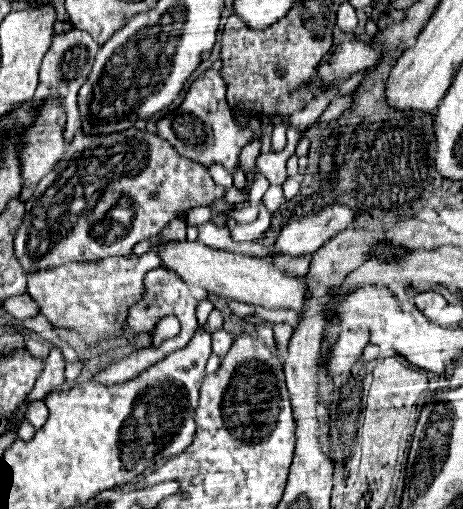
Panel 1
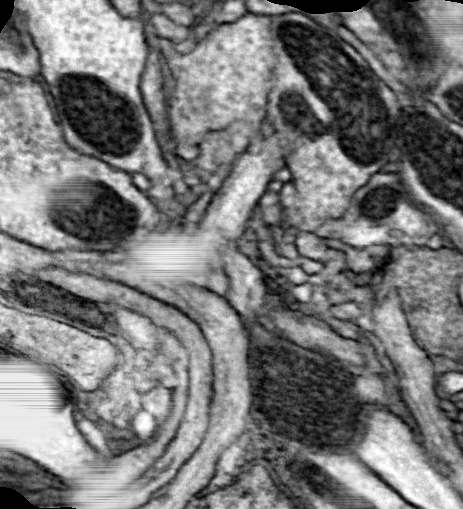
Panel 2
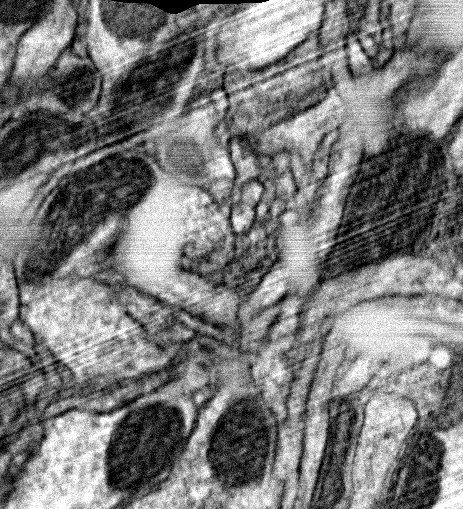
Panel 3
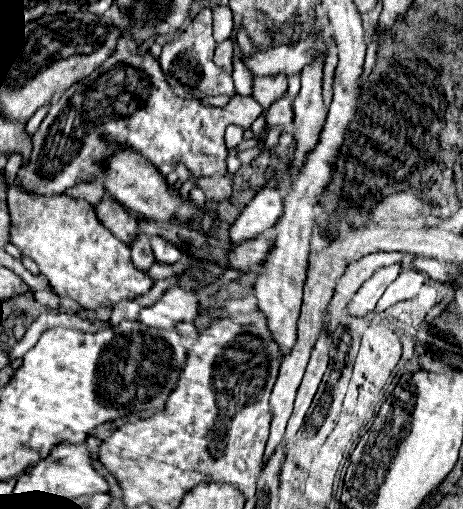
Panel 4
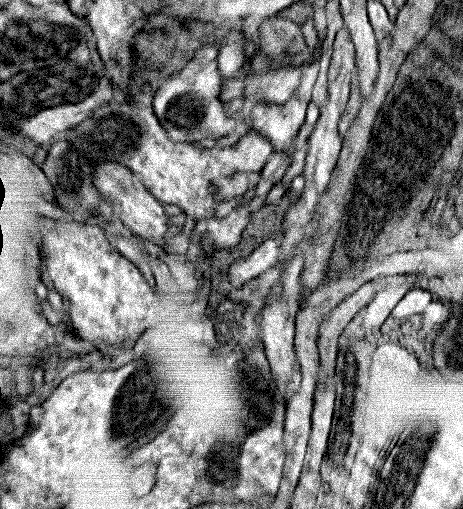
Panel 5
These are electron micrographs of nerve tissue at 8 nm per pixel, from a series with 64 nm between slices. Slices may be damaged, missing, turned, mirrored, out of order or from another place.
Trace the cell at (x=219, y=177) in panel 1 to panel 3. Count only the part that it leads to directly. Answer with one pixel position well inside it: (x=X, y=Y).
(x=222, y=191)

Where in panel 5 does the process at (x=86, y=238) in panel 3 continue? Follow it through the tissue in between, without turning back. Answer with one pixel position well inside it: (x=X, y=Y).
(x=128, y=135)

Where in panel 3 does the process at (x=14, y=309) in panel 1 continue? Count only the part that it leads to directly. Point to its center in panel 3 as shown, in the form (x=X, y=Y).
(x=21, y=332)

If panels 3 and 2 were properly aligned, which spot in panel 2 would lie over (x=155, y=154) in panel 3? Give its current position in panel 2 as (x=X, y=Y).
(x=387, y=170)

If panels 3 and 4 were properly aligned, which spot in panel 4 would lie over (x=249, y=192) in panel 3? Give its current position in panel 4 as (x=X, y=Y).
(x=246, y=110)

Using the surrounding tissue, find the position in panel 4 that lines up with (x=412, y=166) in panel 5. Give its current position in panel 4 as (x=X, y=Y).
(x=408, y=141)

